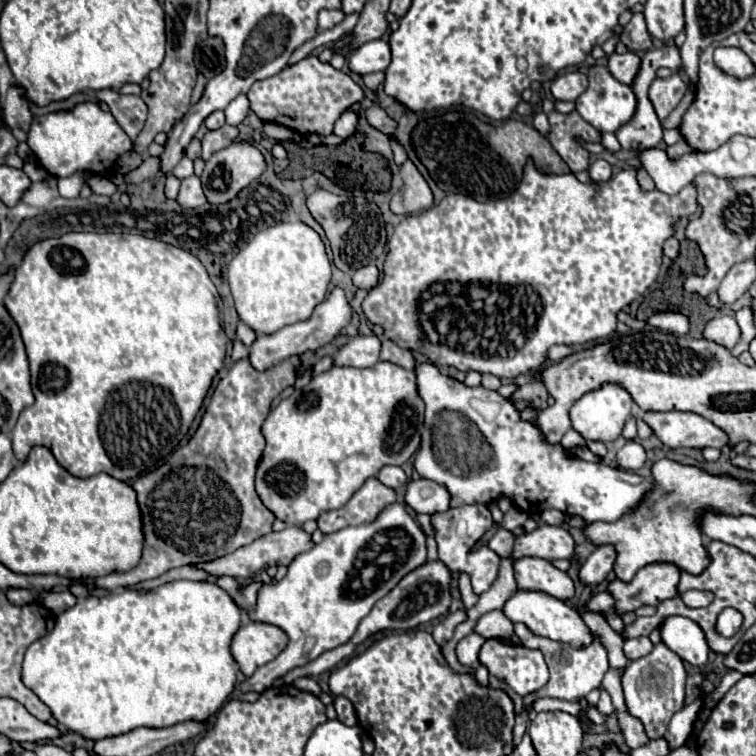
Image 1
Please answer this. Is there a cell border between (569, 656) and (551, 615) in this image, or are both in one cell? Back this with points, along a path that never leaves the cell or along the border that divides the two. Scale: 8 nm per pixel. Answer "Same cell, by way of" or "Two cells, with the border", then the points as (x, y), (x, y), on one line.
Two cells, with the border (526, 626), (529, 632), (532, 632), (534, 635), (547, 637), (554, 641), (563, 641), (577, 648), (589, 645), (592, 639)

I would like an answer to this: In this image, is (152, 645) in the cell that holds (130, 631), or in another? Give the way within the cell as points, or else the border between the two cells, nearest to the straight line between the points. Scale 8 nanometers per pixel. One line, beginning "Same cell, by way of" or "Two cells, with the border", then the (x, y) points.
Same cell, by way of (138, 653)

